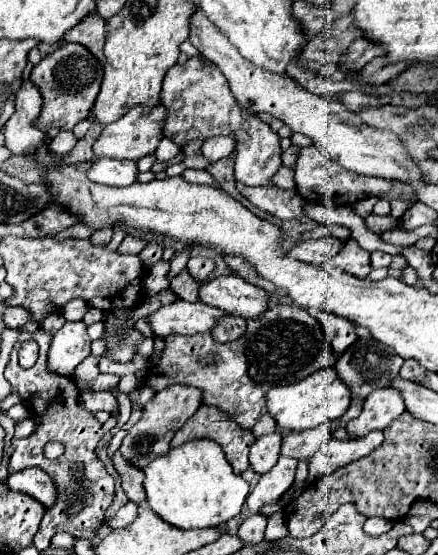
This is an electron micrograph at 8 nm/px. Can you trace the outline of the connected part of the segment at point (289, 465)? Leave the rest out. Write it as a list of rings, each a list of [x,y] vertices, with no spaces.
[[[281,456],[281,460],[267,474],[263,474],[259,478],[257,486],[247,496],[249,510],[251,512],[259,512],[259,508],[263,504],[277,502],[283,496],[283,492],[287,492],[287,488],[293,484],[295,468],[297,468],[297,460],[295,458]]]

